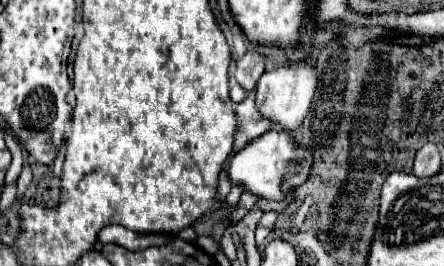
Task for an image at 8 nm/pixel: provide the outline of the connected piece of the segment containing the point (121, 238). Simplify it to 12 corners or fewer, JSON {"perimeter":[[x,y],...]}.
{"perimeter":[[107,226],[99,242],[131,250],[171,242],[171,236],[139,236],[123,226]]}

